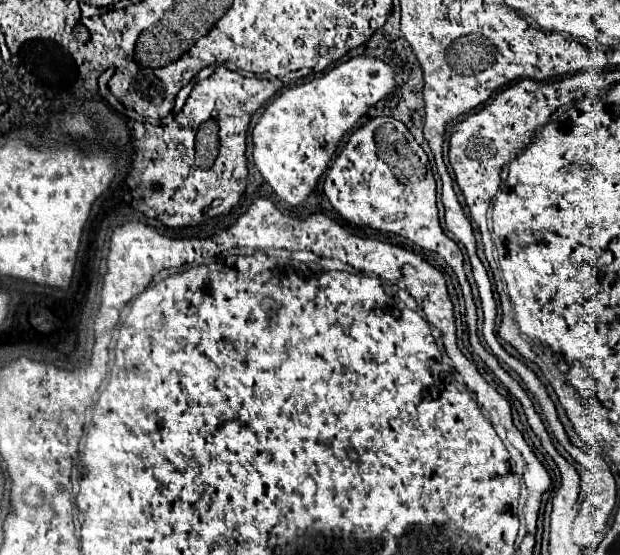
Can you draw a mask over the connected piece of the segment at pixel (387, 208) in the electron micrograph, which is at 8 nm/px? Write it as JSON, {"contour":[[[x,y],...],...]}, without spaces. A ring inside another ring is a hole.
{"contour":[[[377,116],[371,118],[367,124],[359,128],[359,138],[363,138],[363,146],[355,146],[355,134],[349,136],[349,142],[333,162],[333,166],[327,172],[323,190],[333,204],[333,208],[349,222],[357,226],[371,226],[383,232],[397,232],[399,236],[409,238],[423,250],[435,252],[445,258],[445,262],[455,270],[457,280],[463,290],[465,298],[465,310],[467,310],[467,324],[469,324],[469,342],[473,350],[483,358],[483,362],[493,370],[493,374],[507,386],[507,390],[523,404],[523,410],[527,414],[527,422],[533,428],[533,432],[541,438],[543,448],[553,456],[555,464],[561,470],[561,488],[557,490],[553,498],[553,512],[551,516],[565,516],[569,510],[573,510],[577,496],[579,496],[579,474],[575,468],[557,452],[553,446],[551,436],[547,434],[541,416],[535,412],[531,398],[525,394],[525,390],[519,386],[519,382],[509,376],[509,372],[503,370],[499,360],[495,360],[493,354],[489,354],[483,344],[479,342],[477,334],[477,308],[471,296],[471,286],[465,278],[463,270],[463,254],[461,248],[445,236],[439,224],[439,214],[437,214],[437,204],[435,204],[435,178],[433,172],[429,172],[429,160],[423,148],[411,136],[411,132],[405,128],[405,124],[397,118],[391,116]],[[381,128],[381,130],[379,130]]]}

